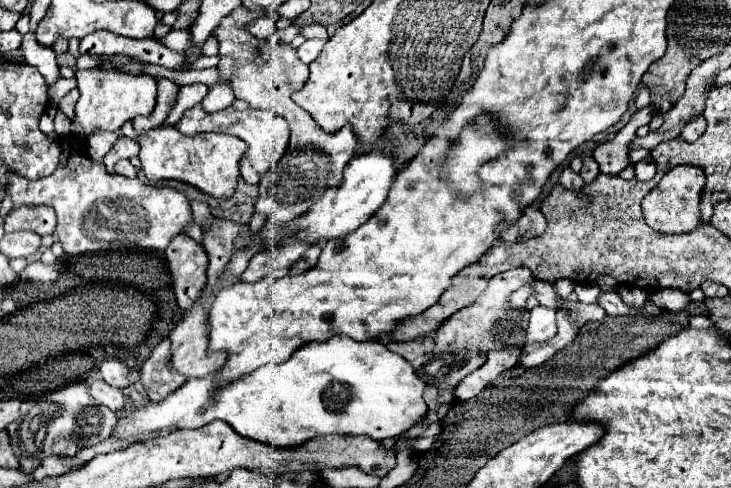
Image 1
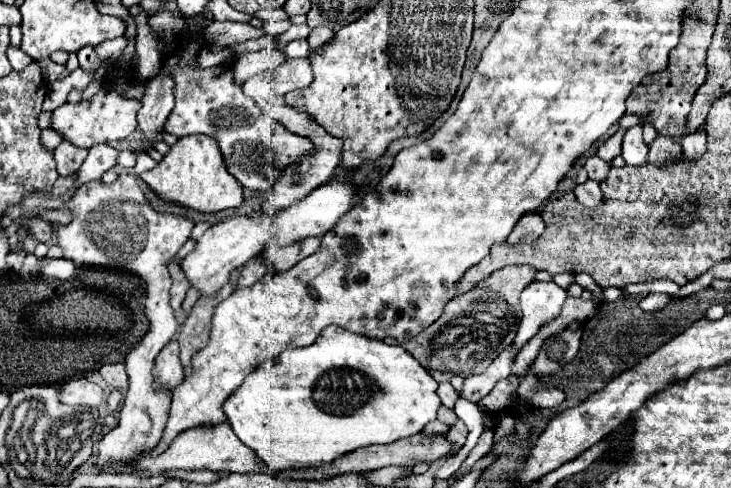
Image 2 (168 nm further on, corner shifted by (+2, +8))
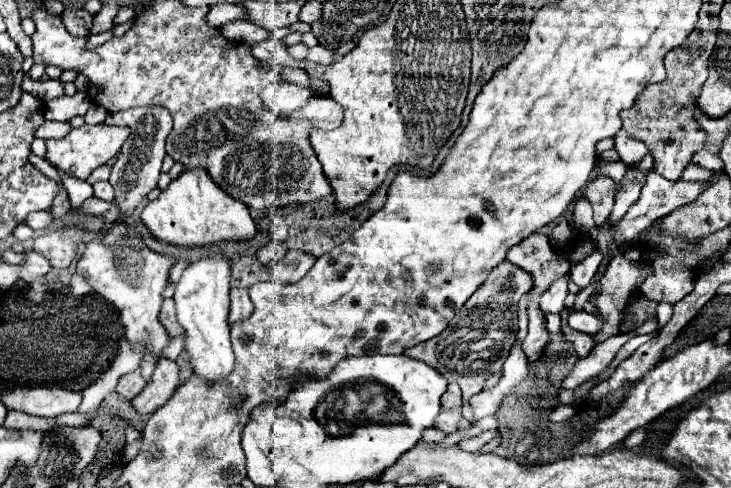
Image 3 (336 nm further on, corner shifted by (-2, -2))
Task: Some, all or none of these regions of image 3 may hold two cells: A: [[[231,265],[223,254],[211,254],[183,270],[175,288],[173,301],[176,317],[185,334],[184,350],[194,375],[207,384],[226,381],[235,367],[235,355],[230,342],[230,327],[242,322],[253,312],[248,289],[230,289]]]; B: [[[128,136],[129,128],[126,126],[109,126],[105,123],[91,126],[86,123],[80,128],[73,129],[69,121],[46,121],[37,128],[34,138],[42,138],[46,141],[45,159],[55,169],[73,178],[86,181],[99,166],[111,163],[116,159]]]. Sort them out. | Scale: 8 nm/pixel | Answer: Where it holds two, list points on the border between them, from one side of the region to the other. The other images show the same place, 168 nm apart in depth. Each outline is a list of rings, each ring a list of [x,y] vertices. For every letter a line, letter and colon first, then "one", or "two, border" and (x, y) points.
A: two, border (230, 289), (227, 322), (231, 325)
B: two, border (72, 129), (62, 138), (49, 138), (46, 141)

